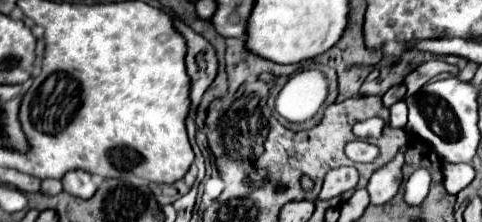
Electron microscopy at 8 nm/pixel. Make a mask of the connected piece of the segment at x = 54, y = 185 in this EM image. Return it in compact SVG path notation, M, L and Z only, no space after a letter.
M44 179L40 185L40 193L44 195L58 195L62 191L62 183L58 179Z

